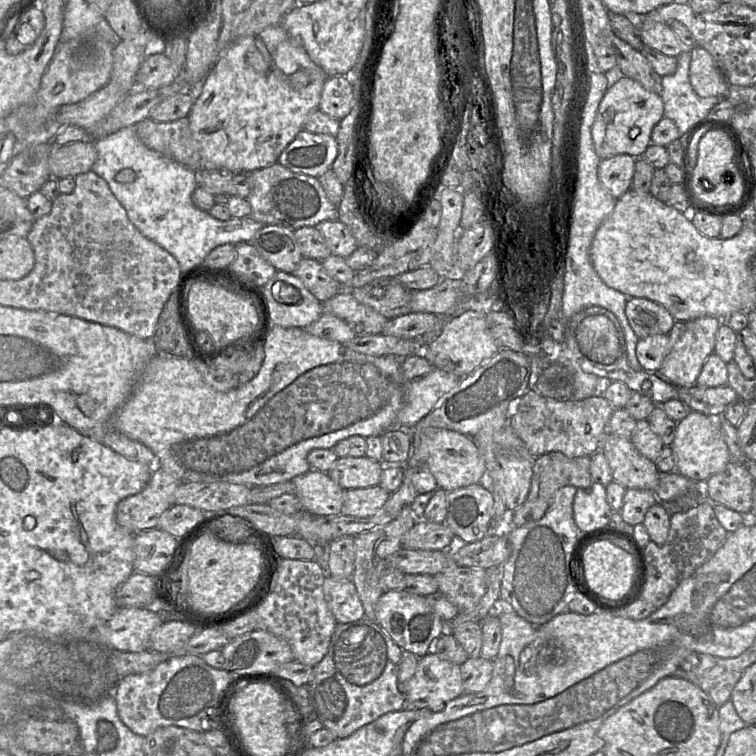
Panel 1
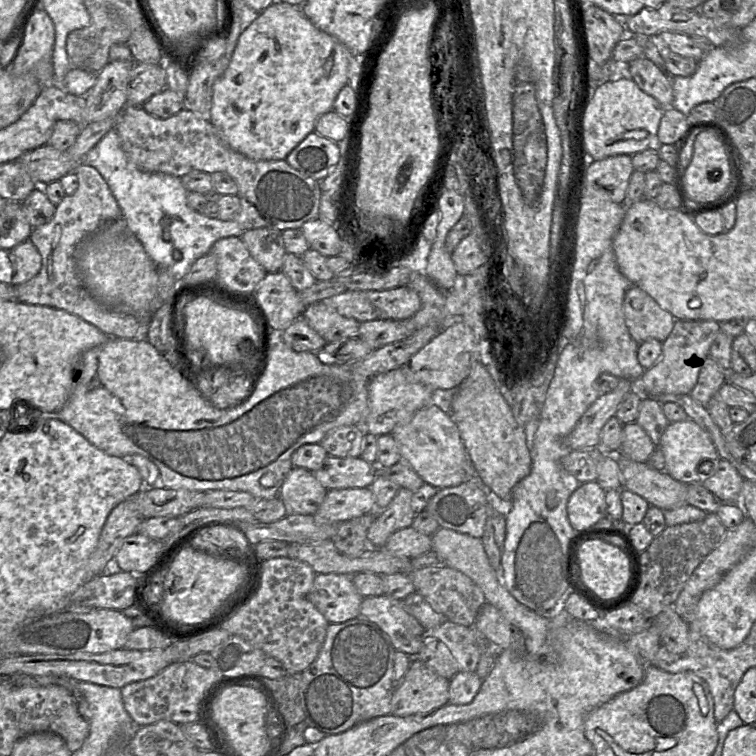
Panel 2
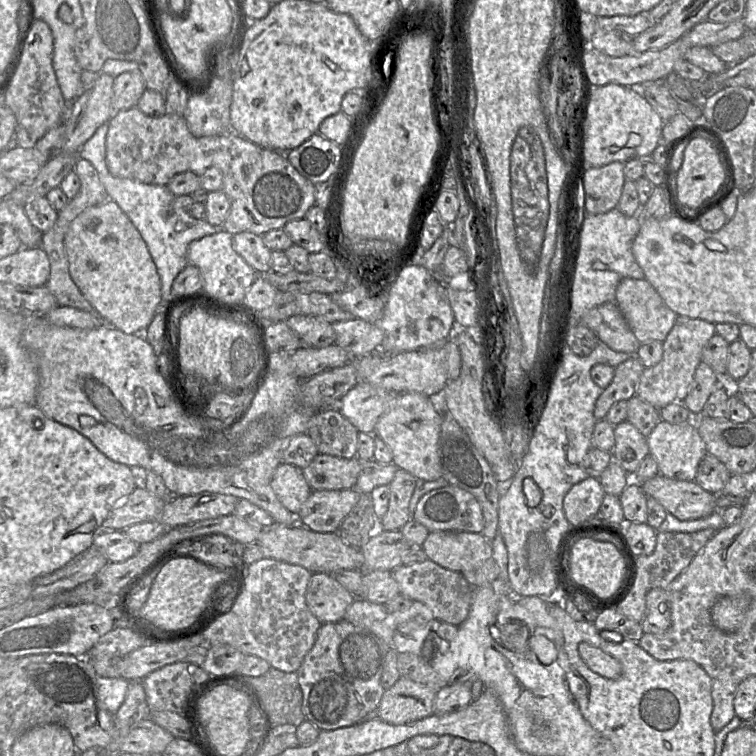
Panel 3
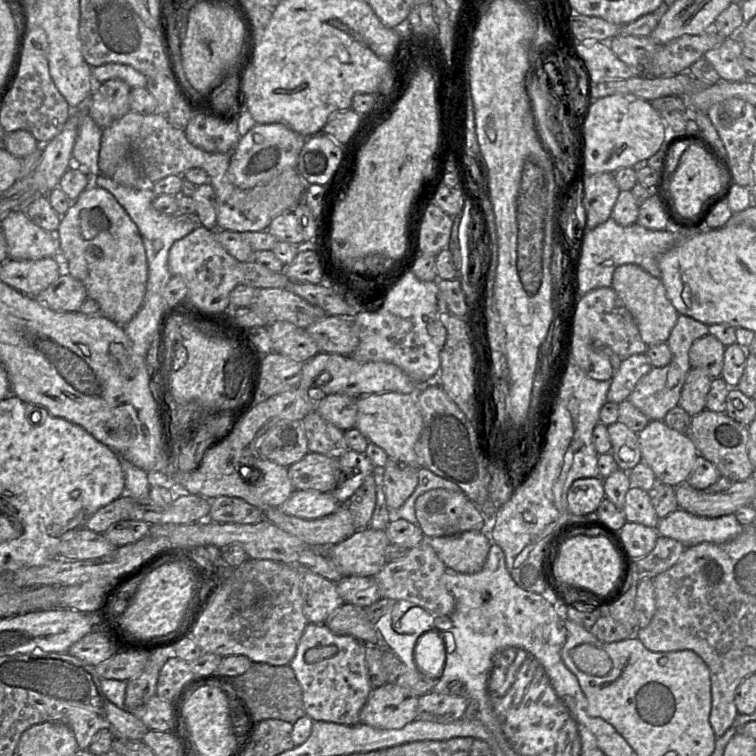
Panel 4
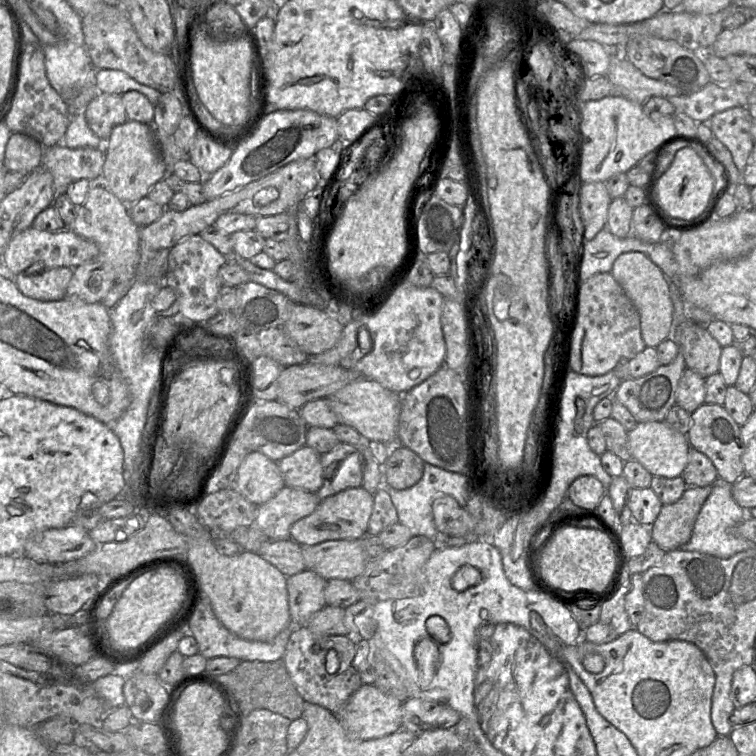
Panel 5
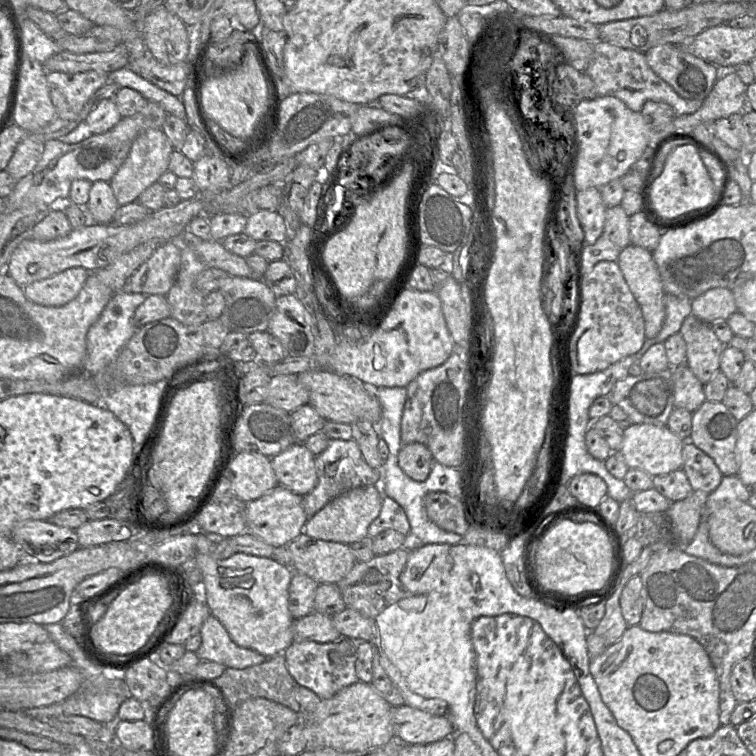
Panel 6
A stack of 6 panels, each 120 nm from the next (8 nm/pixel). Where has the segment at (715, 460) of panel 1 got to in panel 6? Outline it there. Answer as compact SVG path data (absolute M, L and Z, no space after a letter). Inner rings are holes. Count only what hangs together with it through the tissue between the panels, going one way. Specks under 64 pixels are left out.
M632 424L623 431L619 455L628 468L639 469L651 477L666 475L683 466L683 444L666 425Z

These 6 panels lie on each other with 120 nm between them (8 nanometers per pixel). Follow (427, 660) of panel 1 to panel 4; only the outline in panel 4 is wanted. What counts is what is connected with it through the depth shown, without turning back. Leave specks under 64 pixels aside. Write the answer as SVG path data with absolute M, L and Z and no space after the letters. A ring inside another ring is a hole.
M395 684L373 688L360 711L360 722L382 729L398 729L416 719L419 696Z

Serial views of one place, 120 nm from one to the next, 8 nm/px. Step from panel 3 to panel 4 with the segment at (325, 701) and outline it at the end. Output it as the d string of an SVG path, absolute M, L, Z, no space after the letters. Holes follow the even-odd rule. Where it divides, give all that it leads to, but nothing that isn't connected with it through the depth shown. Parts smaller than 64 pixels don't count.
M307 624L289 663L302 687L307 716L314 721L344 725L360 722L360 711L373 690L365 654L364 642L335 634L326 624Z

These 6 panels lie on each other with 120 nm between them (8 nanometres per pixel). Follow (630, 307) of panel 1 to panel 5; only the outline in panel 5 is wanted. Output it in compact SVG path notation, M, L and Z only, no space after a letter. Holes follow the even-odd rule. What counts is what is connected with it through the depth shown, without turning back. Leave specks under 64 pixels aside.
M637 251L619 255L613 263L611 273L639 313L641 335L646 347L656 348L673 333L674 307L670 280L644 253Z

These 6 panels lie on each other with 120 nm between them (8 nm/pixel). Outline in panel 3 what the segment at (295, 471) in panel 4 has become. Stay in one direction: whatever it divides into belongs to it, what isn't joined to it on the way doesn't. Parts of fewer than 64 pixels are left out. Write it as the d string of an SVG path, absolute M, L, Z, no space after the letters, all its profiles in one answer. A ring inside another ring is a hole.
M318 454L302 469L312 491L353 489L361 472L361 461Z

